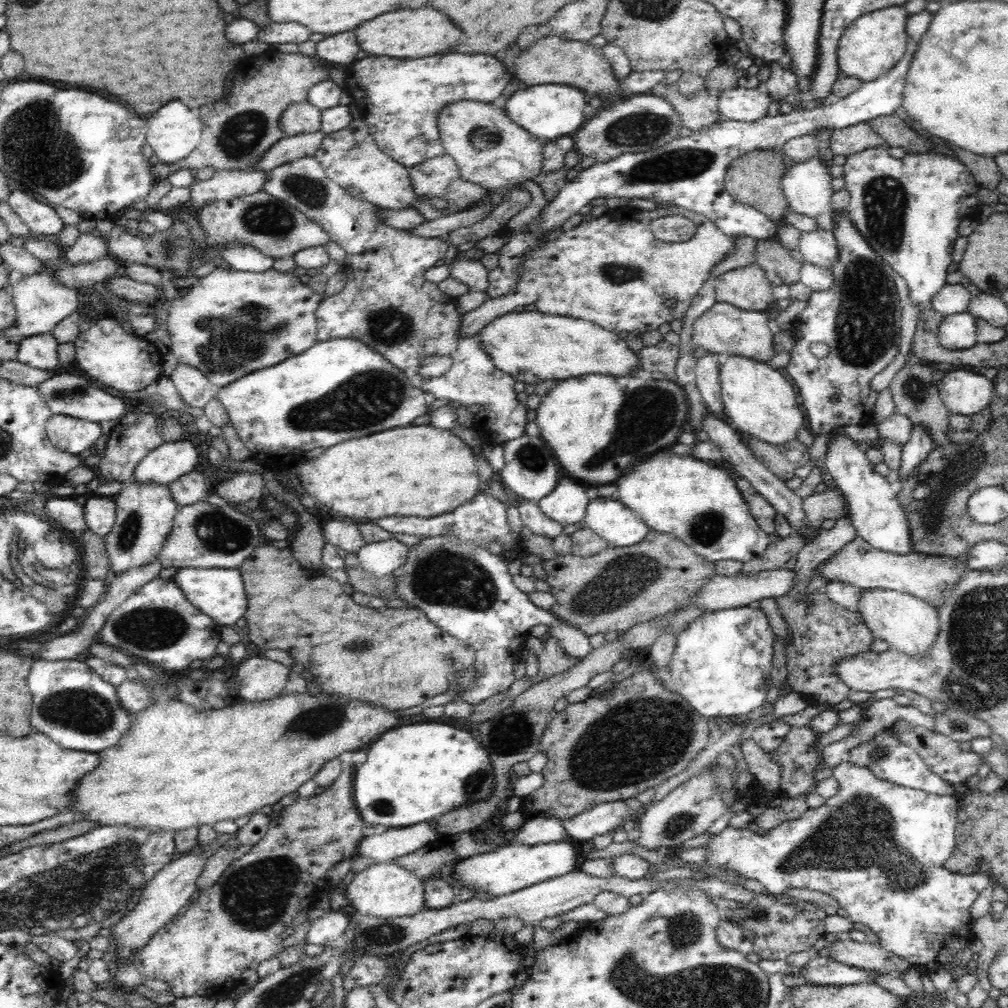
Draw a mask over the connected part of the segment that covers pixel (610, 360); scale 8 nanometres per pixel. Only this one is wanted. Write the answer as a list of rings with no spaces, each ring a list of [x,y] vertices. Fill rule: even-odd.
[[[534,309],[514,311],[498,317],[477,334],[494,367],[525,384],[564,381],[582,374],[631,376],[640,366],[638,352],[630,350],[626,340],[620,339],[612,331],[579,318],[544,314]]]

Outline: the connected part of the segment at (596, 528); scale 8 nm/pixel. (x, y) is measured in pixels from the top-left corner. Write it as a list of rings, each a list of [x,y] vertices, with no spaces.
[[[593,496],[583,523],[612,547],[627,547],[644,540],[649,526],[614,497]]]

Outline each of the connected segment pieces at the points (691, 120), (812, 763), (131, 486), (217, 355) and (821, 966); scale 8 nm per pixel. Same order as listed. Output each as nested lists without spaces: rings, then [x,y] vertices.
[[[661,81],[652,87],[650,92],[668,99],[680,114],[683,126],[690,130],[702,130],[704,126],[712,126],[719,121],[718,92],[710,88],[704,88],[698,94],[686,98],[679,92],[677,82],[665,86]]]
[[[809,725],[792,726],[780,748],[764,751],[764,756],[780,765],[780,786],[774,793],[782,795],[783,800],[815,790],[814,774],[821,763],[821,750],[815,747],[817,738]]]
[[[128,482],[112,499],[117,504],[115,521],[111,531],[104,537],[111,566],[111,577],[136,566],[152,564],[152,562],[156,561],[156,558],[159,558],[161,548],[172,530],[174,515],[180,507],[177,502],[174,502],[169,486],[142,485]]]
[[[218,267],[196,281],[183,297],[179,293],[173,300],[166,301],[171,305],[167,318],[168,335],[172,340],[169,351],[180,365],[200,370],[215,388],[221,389],[238,378],[303,354],[317,344],[316,310],[322,298],[324,295],[310,289],[292,272],[278,272],[273,268],[266,272],[244,272]]]
[[[816,956],[802,967],[802,973],[812,985],[846,986],[848,984],[872,984],[880,972],[869,972]]]

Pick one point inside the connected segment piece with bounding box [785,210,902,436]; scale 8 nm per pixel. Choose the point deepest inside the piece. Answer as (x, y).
(859, 318)

